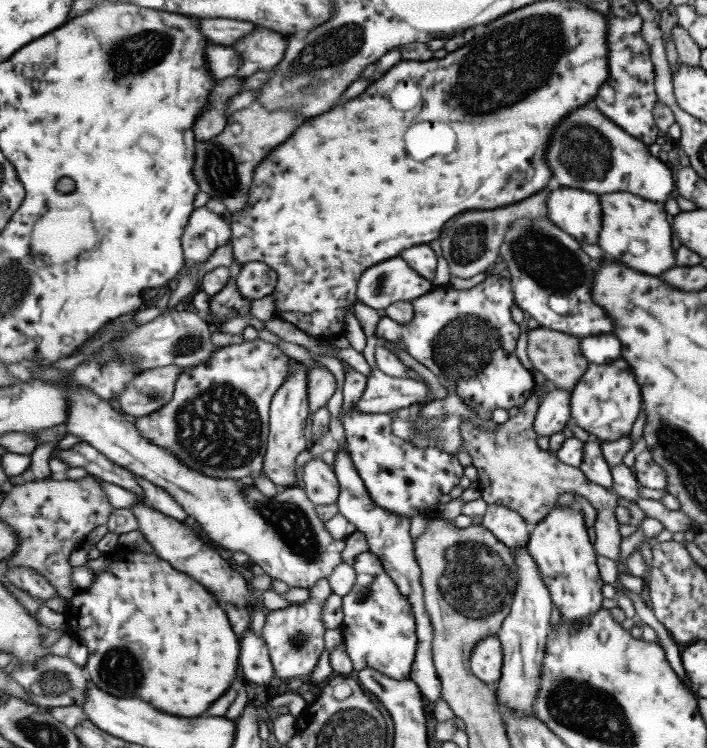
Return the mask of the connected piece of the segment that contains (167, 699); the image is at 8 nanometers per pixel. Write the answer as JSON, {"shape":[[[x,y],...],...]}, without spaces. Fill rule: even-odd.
{"shape":[[[115,550],[111,554],[113,564],[109,566],[107,572],[99,572],[95,574],[93,586],[85,592],[79,592],[73,600],[69,600],[69,612],[67,612],[67,624],[71,624],[73,632],[77,632],[77,636],[81,638],[81,644],[89,650],[89,660],[85,666],[85,672],[89,676],[89,680],[99,686],[101,690],[107,690],[107,694],[115,694],[121,698],[133,698],[139,696],[141,700],[151,700],[155,704],[155,708],[163,710],[163,712],[171,712],[175,716],[183,716],[183,718],[197,718],[197,716],[207,716],[205,712],[227,692],[231,690],[233,682],[237,676],[241,674],[241,652],[243,652],[243,644],[241,638],[235,634],[235,626],[231,626],[231,616],[227,614],[227,610],[221,606],[221,602],[215,598],[213,592],[209,592],[209,588],[205,584],[201,584],[199,580],[195,580],[193,576],[177,570],[169,560],[163,560],[157,552],[153,554],[141,554],[141,550]]]}

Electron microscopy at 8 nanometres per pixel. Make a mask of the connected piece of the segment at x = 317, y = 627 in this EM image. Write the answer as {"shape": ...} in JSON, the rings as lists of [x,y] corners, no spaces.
{"shape":[[[325,578],[309,592],[311,592],[311,598],[305,604],[273,610],[267,616],[265,628],[263,628],[263,638],[271,650],[271,660],[275,664],[277,680],[299,678],[301,682],[305,682],[305,688],[311,688],[311,676],[313,674],[321,674],[317,670],[317,666],[319,666],[321,654],[327,652],[327,642],[325,642],[327,628],[323,622],[323,606],[325,606],[327,598],[333,594],[333,586]]]}

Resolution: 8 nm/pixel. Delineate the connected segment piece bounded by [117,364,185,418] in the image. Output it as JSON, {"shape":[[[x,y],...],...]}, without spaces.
{"shape":[[[165,366],[157,370],[145,370],[135,382],[127,386],[121,394],[117,408],[123,414],[131,414],[135,418],[151,416],[163,406],[167,406],[177,392],[177,380],[185,372],[183,366]]]}

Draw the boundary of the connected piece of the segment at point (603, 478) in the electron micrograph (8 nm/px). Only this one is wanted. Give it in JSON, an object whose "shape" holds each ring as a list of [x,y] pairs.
{"shape":[[[583,442],[583,462],[579,464],[579,470],[587,476],[587,480],[613,490],[613,476],[611,476],[611,468],[607,466],[607,462],[603,460],[603,452],[601,452],[601,444],[595,442]]]}

